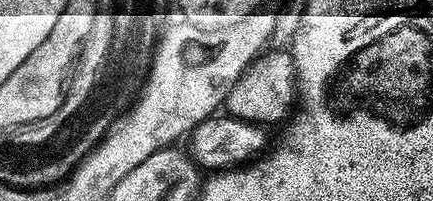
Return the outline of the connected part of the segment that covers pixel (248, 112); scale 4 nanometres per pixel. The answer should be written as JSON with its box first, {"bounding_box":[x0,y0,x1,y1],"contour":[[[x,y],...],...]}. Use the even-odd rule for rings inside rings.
{"bounding_box":[225,48,298,126],"contour":[[[277,48],[261,54],[257,60],[249,65],[248,69],[236,84],[230,89],[225,104],[226,111],[239,120],[247,120],[261,126],[270,126],[288,119],[298,99],[298,80],[294,55],[287,50]],[[238,98],[238,100],[233,100]]]}

